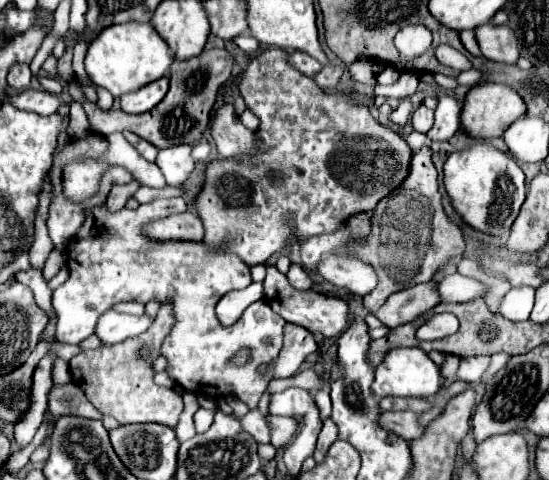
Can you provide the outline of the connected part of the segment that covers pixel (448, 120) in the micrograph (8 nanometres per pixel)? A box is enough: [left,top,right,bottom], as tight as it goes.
[420,72,462,142]

